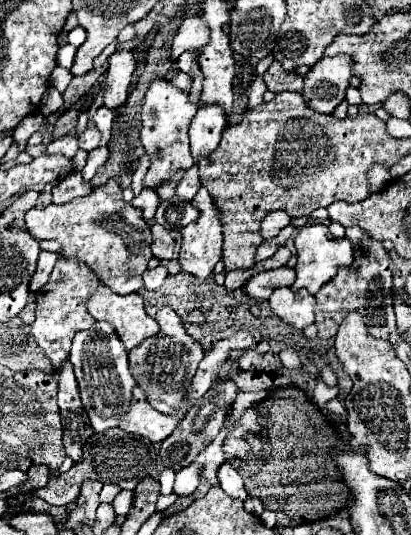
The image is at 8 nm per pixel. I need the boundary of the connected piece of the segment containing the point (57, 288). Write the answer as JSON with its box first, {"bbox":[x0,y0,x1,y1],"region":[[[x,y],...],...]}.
{"bbox":[32,257,98,371],"region":[[[62,257],[54,265],[48,285],[36,293],[36,321],[32,323],[32,335],[52,361],[54,371],[58,371],[58,367],[62,367],[62,363],[68,359],[74,335],[94,327],[96,321],[86,311],[86,299],[94,293],[94,289],[98,289],[98,285],[96,275],[82,261]]]}

